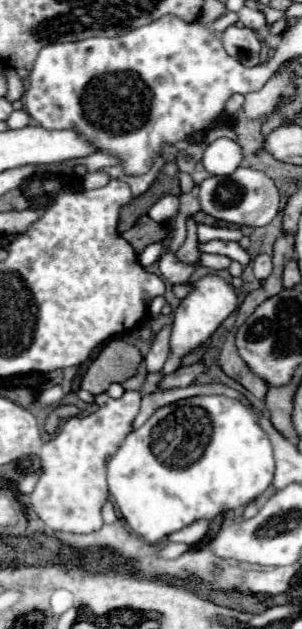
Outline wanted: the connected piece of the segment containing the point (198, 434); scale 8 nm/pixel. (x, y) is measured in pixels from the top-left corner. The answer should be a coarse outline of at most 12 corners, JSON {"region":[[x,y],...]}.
{"region":[[159,408],[107,464],[157,544],[255,500],[275,460],[257,414]]}

